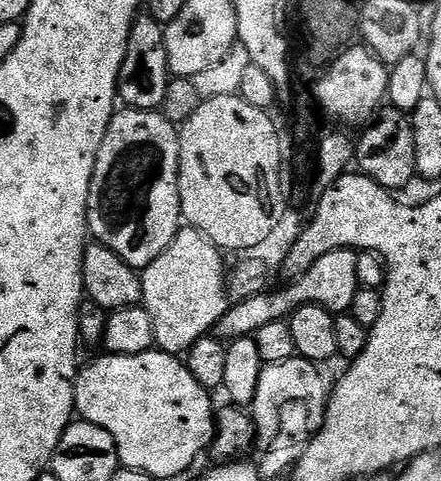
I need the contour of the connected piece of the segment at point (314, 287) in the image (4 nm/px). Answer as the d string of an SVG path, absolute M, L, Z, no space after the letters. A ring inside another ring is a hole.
M331 249L309 267L309 271L298 274L284 289L272 288L261 295L253 295L253 299L236 301L228 308L227 313L219 320L217 333L220 338L234 339L238 337L254 337L261 327L274 321L290 318L301 307L320 305L336 315L350 313L353 299L360 289L357 279L357 252L354 249Z

